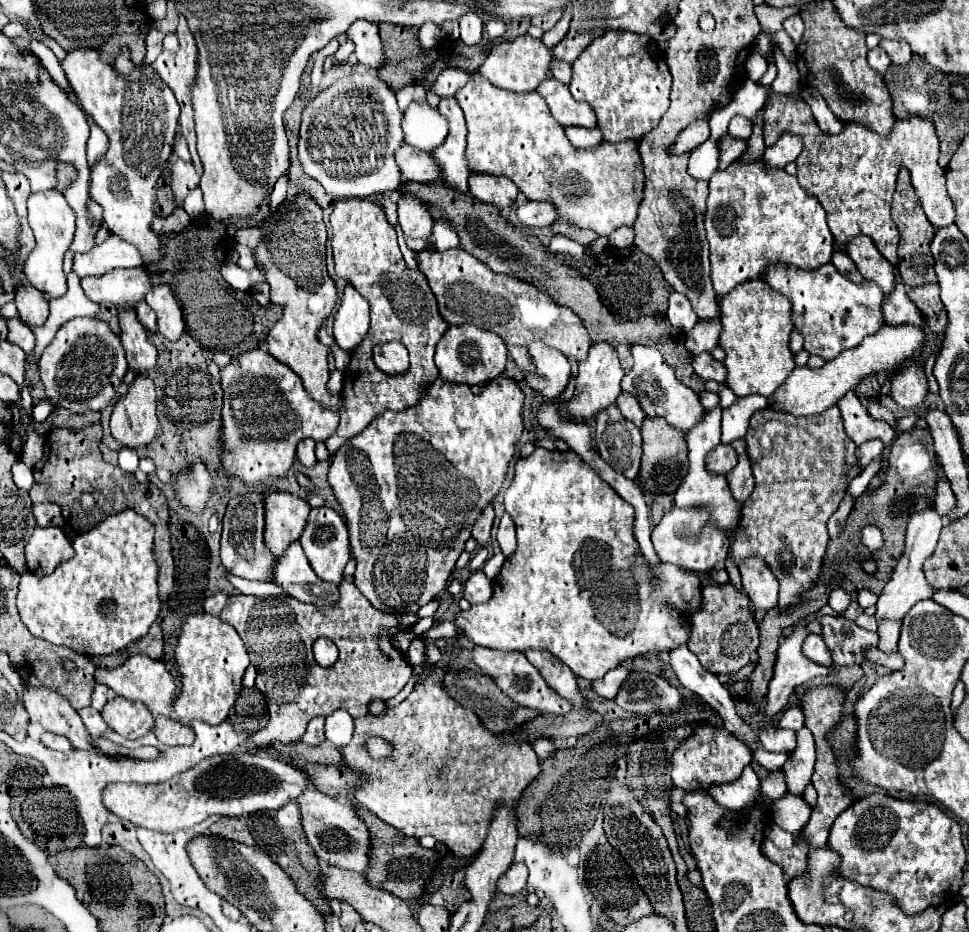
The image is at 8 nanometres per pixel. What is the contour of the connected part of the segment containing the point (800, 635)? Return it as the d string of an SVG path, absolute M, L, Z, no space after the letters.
M799 620L793 628L793 632L789 636L785 636L779 644L779 650L777 650L777 662L775 662L775 674L773 674L773 680L769 682L769 692L767 692L767 706L765 706L765 718L773 720L775 716L779 716L787 702L789 702L789 696L795 692L795 688L799 684L805 684L809 682L811 678L815 676L829 676L833 670L827 668L827 666L819 666L815 662L811 662L809 658L805 658L803 654L803 640L809 636L809 628L807 628L807 622Z

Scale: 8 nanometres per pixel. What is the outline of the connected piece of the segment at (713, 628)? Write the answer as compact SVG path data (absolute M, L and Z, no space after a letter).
M731 582L703 588L703 606L697 614L693 614L693 634L687 642L687 648L699 658L705 670L713 674L731 674L750 662L751 653L757 650L760 643L758 626L749 611L751 608L753 604L749 602L749 596L737 590Z

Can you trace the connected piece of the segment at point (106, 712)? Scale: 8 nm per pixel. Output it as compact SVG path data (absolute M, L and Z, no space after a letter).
M121 696L109 700L101 710L101 716L111 730L129 740L145 736L153 728L153 716L149 708L141 702L131 702Z

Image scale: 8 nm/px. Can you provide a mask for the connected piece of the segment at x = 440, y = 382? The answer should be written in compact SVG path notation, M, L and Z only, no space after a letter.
M499 376L495 380L491 380L487 386L481 388L481 394L475 396L471 392L471 388L467 384L455 384L455 382L447 382L443 378L437 378L435 382L431 382L429 386L425 386L425 390L421 392L421 398L415 406L405 408L401 412L383 412L381 416L377 416L361 434L353 436L351 440L347 440L333 456L327 480L335 492L335 498L339 500L339 504L345 510L345 520L347 520L347 528L349 528L349 544L351 544L351 556L357 562L357 570L355 570L355 586L361 590L361 594L381 612L385 614L405 614L405 612L417 612L423 604L431 602L439 592L443 592L447 588L447 580L455 568L457 558L461 556L461 552L465 550L465 542L471 538L471 528L475 524L475 520L481 516L481 510L497 496L505 474L507 474L507 466L513 458L515 452L515 442L519 440L521 432L523 432L523 392L519 388L519 384L511 378Z

